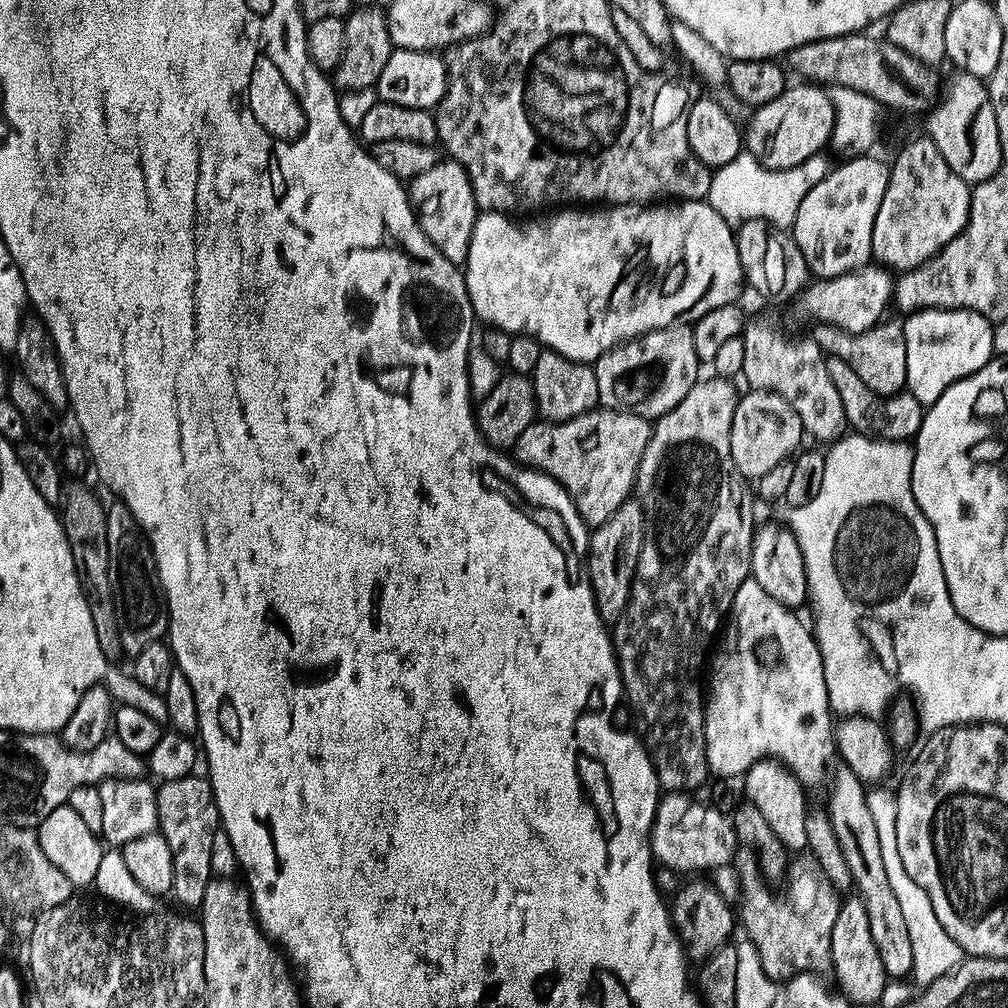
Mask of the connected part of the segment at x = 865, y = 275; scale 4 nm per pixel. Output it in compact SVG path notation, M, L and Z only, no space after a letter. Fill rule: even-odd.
M865 266L829 280L813 279L795 297L794 305L806 319L816 324L833 324L847 332L865 332L885 319L884 311L888 304L890 308L893 287L893 277L883 267Z

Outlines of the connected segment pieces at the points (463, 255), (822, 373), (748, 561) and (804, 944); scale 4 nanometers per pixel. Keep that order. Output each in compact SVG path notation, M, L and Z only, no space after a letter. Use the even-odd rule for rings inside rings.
M451 158L441 159L426 174L418 174L410 181L408 198L416 209L416 220L422 226L426 238L442 250L451 264L467 265L470 238L474 234L474 222L478 215L476 195L464 167Z
M756 316L747 321L742 333L746 351L742 362L742 380L748 383L749 389L761 388L767 392L776 392L802 418L802 426L809 437L823 442L835 442L845 435L848 428L846 410L842 410L842 398L838 398L838 390L834 382L830 382L830 370L826 370L826 353L807 335L787 336L780 329L780 324L772 316Z
M711 379L697 380L695 386L690 390L690 394L686 394L686 398L682 398L682 402L678 402L678 406L674 406L674 410L670 410L653 423L652 437L646 446L646 454L642 454L642 462L638 466L634 489L635 499L639 500L644 508L644 538L640 545L640 561L636 567L636 575L632 577L632 598L628 601L628 609L614 628L616 660L620 663L620 677L624 683L624 691L627 699L633 700L632 708L636 711L641 726L644 727L644 732L642 731L644 747L648 750L648 757L652 759L652 765L658 774L658 782L665 793L692 794L695 788L703 786L704 779L709 779L706 738L704 737L706 692L702 684L700 688L700 671L703 668L705 671L706 657L709 655L726 617L732 611L734 594L738 594L738 586L742 586L742 582L749 579L752 566L754 523L752 524L752 496L748 493L750 484L744 479L738 466L734 466L734 458L730 458L730 422L734 422L738 391L736 392L735 386L732 385L735 383L731 379Z
M747 846L737 847L736 855L734 857L734 867L738 878L740 879L740 895L742 899L738 904L738 920L744 923L744 928L746 931L747 939L752 941L754 947L758 950L758 958L762 962L762 970L766 970L766 974L772 980L777 982L783 982L790 979L792 976L797 976L803 972L811 972L813 974L824 974L824 971L827 973L832 966L832 943L830 942L830 934L834 934L834 918L838 918L838 910L840 909L842 903L841 893L837 892L836 887L830 882L827 874L822 870L822 866L818 866L818 862L810 854L800 854L795 857L789 863L788 870L786 873L786 883L783 885L784 896L775 896L771 892L769 881L765 880L762 870L760 869L760 863L756 860L756 851L753 848Z

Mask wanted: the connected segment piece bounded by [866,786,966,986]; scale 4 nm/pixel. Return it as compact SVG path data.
M874 786L866 791L866 806L873 815L875 833L878 836L878 851L882 854L882 867L886 869L886 878L894 890L895 897L906 921L906 931L910 933L910 947L914 950L914 966L910 973L920 986L927 986L942 974L952 972L965 959L965 952L958 942L946 934L942 922L938 922L938 914L934 914L934 906L930 906L930 898L926 898L926 890L906 874L906 866L902 866L902 858L898 855L898 802L895 791L890 787Z

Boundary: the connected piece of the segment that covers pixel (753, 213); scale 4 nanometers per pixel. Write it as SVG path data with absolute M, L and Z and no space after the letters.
M742 150L738 158L734 158L734 162L726 162L726 166L713 171L706 203L718 210L725 222L733 226L742 225L748 220L765 220L776 228L791 229L798 214L798 206L802 206L802 198L806 198L812 186L822 182L822 178L826 178L830 171L830 163L828 164L826 157L824 154L811 156L798 166L774 170L762 166L758 158Z

